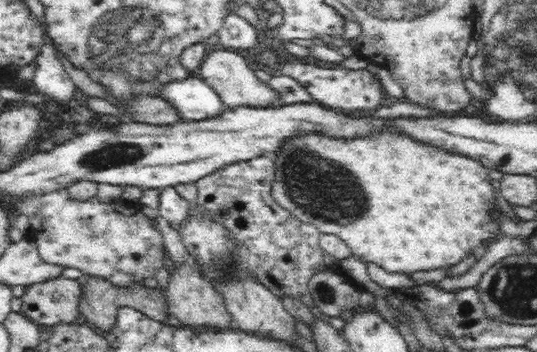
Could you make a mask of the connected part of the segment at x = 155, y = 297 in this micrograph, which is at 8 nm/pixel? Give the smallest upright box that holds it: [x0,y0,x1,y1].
[78,277,169,333]

